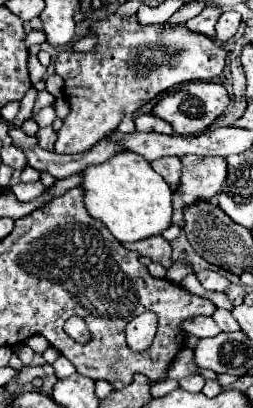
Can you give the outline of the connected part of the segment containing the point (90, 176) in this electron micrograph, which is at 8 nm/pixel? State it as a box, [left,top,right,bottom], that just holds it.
[81,154,173,244]

